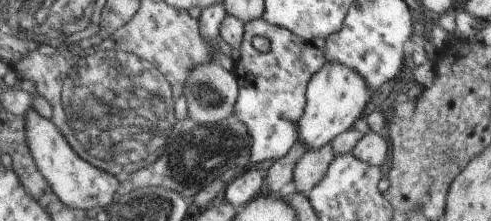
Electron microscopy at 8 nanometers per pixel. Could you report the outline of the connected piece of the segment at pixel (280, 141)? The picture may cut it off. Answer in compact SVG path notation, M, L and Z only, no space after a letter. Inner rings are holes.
M262 17L244 23L244 34L240 43L239 55L234 62L233 74L238 83L238 96L234 105L234 114L239 121L247 127L251 143L249 148L249 166L258 163L275 161L281 159L298 141L298 121L302 118L306 106L306 91L313 74L325 65L327 61L321 50L313 45L312 42L305 41L303 38L293 35L292 31L279 26L267 23ZM253 37L265 37L270 43L268 51L261 52L255 50L251 44Z

